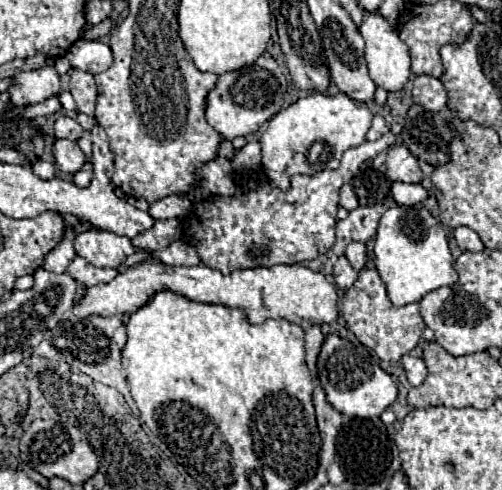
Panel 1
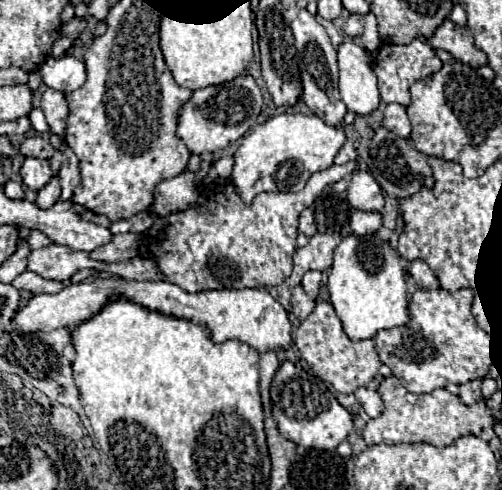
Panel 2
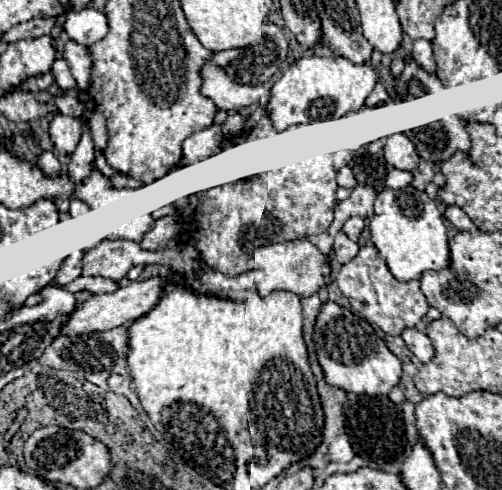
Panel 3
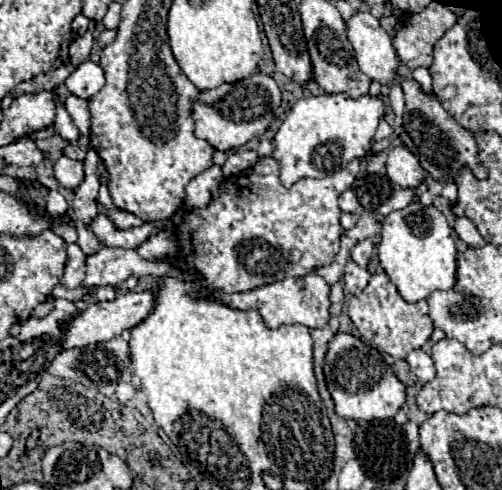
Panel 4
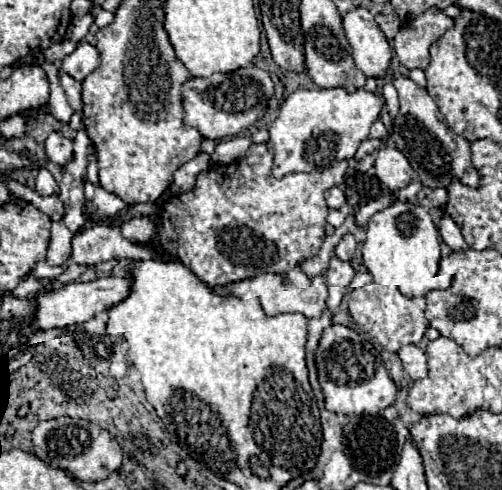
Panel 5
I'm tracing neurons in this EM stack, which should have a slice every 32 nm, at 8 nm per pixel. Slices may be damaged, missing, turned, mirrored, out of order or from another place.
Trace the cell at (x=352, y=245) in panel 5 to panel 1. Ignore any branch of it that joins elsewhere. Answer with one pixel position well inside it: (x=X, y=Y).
(x=356, y=252)

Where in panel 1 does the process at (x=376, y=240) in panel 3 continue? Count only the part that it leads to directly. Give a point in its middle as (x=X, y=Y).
(x=412, y=253)

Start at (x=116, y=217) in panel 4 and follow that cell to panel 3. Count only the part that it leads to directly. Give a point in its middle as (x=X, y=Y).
(x=121, y=181)

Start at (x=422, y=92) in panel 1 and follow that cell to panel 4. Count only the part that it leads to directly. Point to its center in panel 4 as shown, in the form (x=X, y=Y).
(x=420, y=75)

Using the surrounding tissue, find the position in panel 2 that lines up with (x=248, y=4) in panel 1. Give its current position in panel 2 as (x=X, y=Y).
(x=233, y=20)

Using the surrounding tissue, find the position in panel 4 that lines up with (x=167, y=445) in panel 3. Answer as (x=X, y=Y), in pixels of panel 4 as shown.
(x=182, y=459)

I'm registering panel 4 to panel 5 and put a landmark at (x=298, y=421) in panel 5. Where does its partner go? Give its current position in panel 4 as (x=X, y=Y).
(x=307, y=431)

